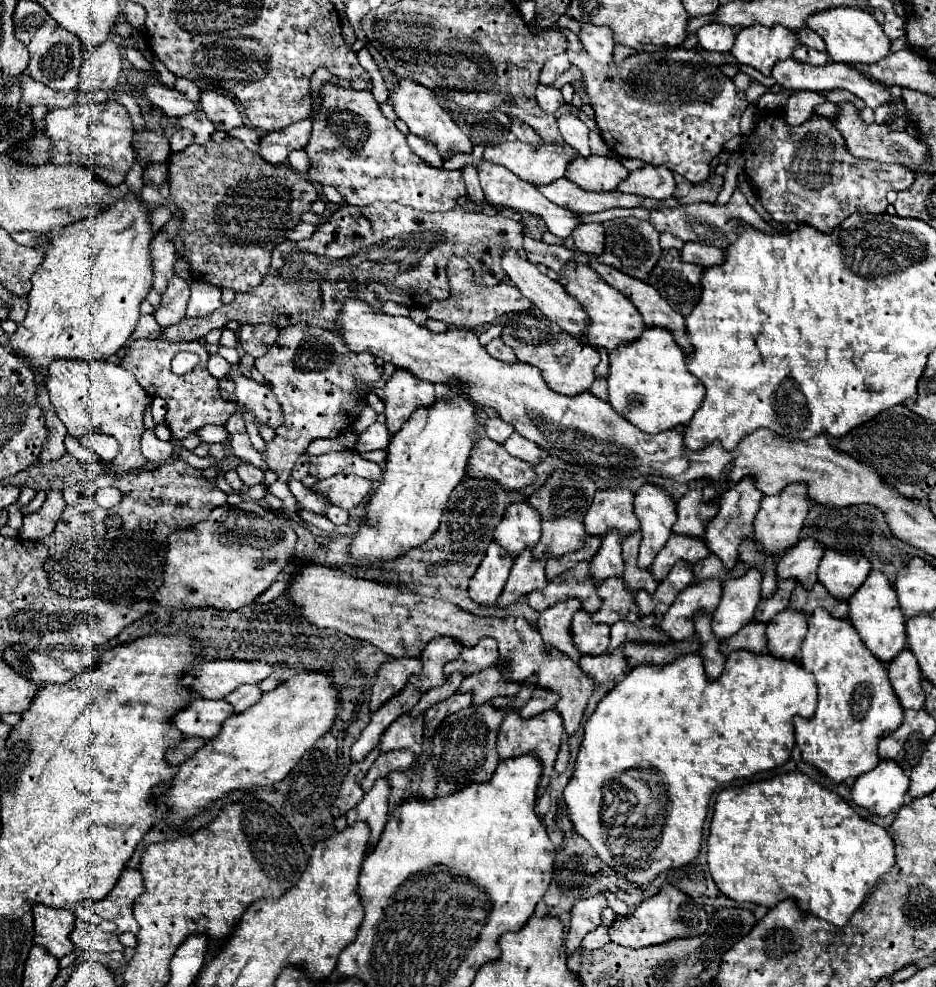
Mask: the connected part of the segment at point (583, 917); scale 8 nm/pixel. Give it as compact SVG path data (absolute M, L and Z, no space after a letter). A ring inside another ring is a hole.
M596 893L596 895L592 895L592 897L580 899L580 901L572 907L572 911L570 911L572 919L570 919L570 927L568 927L568 933L566 933L568 955L574 953L574 951L580 947L580 943L582 943L582 939L584 939L584 935L586 935L588 931L596 929L596 927L602 923L602 921L600 921L600 911L602 911L604 907L606 907L606 897L604 897L604 893Z

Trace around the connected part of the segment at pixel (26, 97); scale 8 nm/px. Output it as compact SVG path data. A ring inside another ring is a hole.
M22 73L16 77L22 89L22 103L34 107L34 105L46 105L46 107L70 107L76 103L76 93L60 93L54 91L38 81L34 81L30 75Z

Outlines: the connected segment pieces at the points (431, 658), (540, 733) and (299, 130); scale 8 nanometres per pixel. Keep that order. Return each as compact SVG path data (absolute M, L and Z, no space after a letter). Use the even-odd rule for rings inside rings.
M434 637L434 641L430 641L422 651L424 669L418 675L418 687L422 691L428 691L428 689L440 685L446 679L444 663L458 657L458 653L462 649L464 649L464 645L460 641L456 641L454 637Z
M508 709L500 729L498 729L498 755L500 757L518 757L522 753L534 753L542 761L542 781L540 781L540 793L544 791L544 785L550 783L550 773L554 771L554 761L558 755L558 747L564 735L564 721L562 715L558 715L556 709L550 709L546 713L534 715L534 717L520 717L520 711Z
M306 119L286 129L280 129L278 133L268 133L266 137L260 139L262 159L272 165L284 163L292 151L306 149L306 143L310 141L310 131L312 131L312 119Z

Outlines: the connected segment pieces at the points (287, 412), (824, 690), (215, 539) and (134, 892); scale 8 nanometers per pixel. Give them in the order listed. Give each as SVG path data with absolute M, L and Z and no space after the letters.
M292 325L280 329L272 349L268 349L264 357L256 359L254 365L264 379L272 383L272 391L280 399L284 413L284 421L276 427L274 439L268 441L262 451L268 469L278 475L278 481L272 483L268 491L282 499L282 513L294 519L298 501L288 489L288 481L296 459L306 453L314 439L334 439L356 423L358 413L368 407L366 387L380 379L380 371L374 363L374 355L352 353L336 333L312 325Z
M826 609L812 613L798 659L818 681L816 713L810 719L794 719L802 759L816 765L836 783L856 779L874 769L880 761L878 741L898 729L904 719L904 707L898 703L886 665L862 643L850 619L832 617Z
M216 507L206 521L200 521L190 531L176 531L168 539L168 555L164 563L164 583L154 595L162 607L190 609L190 607L216 607L216 609L240 609L250 605L262 595L274 579L284 571L284 565L296 553L296 533L290 525L284 525L282 517L262 517L236 511L236 507Z
M126 867L118 879L118 883L114 885L114 889L96 903L88 903L88 907L100 917L100 919L108 919L114 921L118 925L118 929L130 931L130 933L138 933L138 923L132 915L132 907L134 907L134 899L144 891L144 879L142 873L138 869Z

